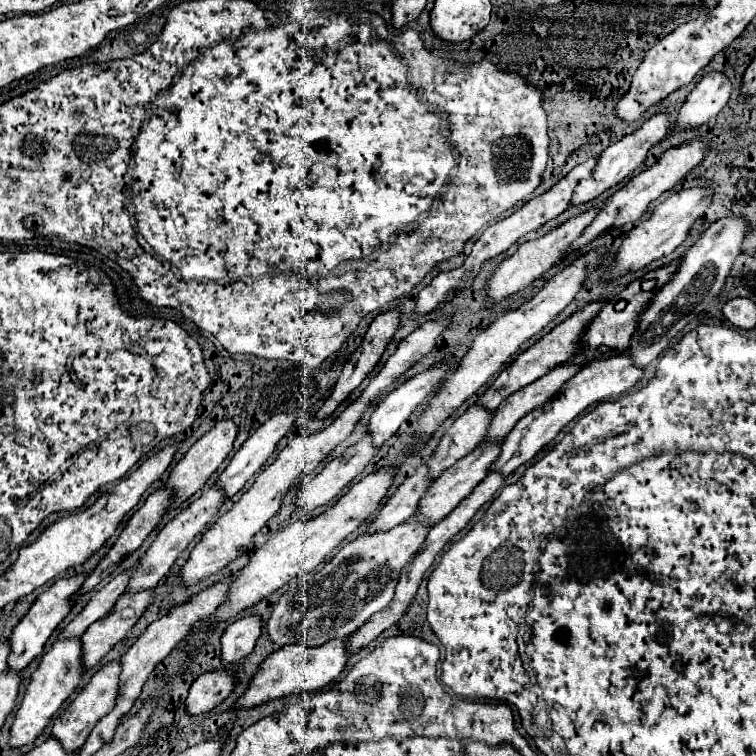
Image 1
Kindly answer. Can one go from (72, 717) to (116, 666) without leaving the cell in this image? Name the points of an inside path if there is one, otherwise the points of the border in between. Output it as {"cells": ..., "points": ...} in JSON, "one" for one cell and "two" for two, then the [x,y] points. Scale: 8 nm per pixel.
{"cells":"one","points":[[93,690]]}

